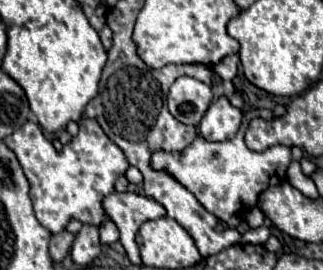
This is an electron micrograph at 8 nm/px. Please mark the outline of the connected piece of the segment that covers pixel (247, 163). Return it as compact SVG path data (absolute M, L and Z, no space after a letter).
M248 111L244 115L242 127L236 133L234 139L224 141L224 143L210 143L202 137L196 137L194 143L190 143L184 151L180 153L164 153L158 151L152 155L152 167L164 169L170 175L174 175L196 199L198 203L218 217L220 221L228 221L232 215L240 215L244 209L250 209L256 205L258 195L268 187L268 185L278 185L286 179L286 169L292 161L292 153L284 145L270 147L268 151L254 153L244 145L244 131L254 117L268 117L272 119L270 111Z

